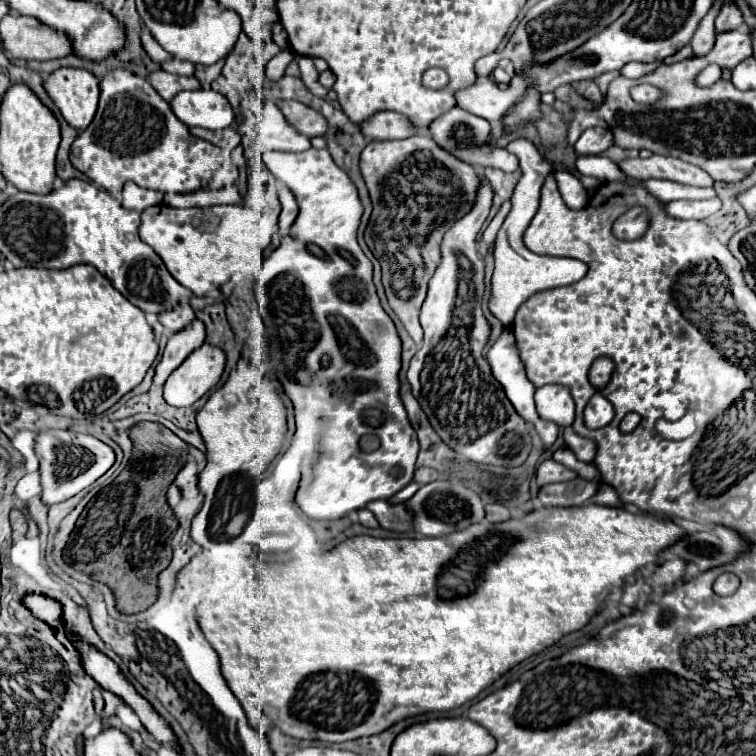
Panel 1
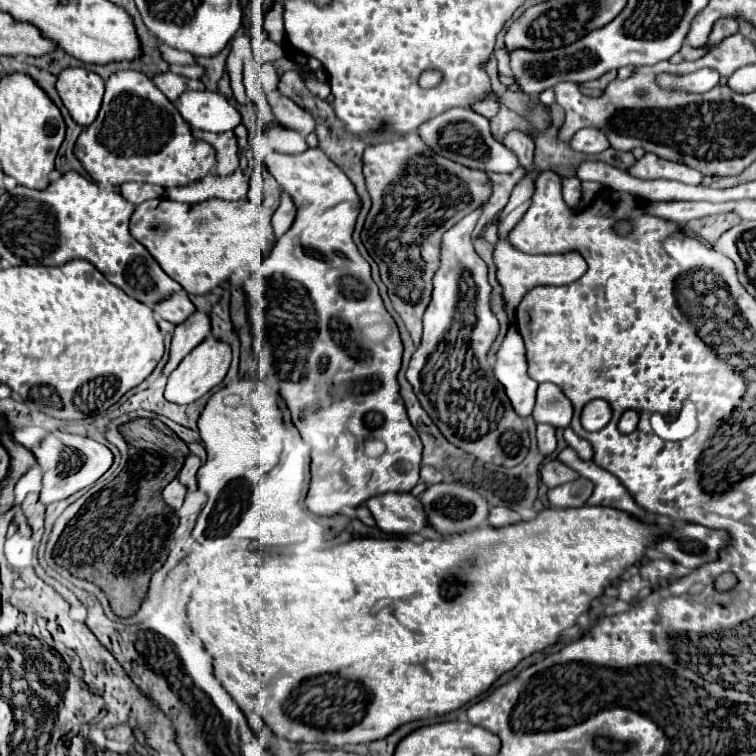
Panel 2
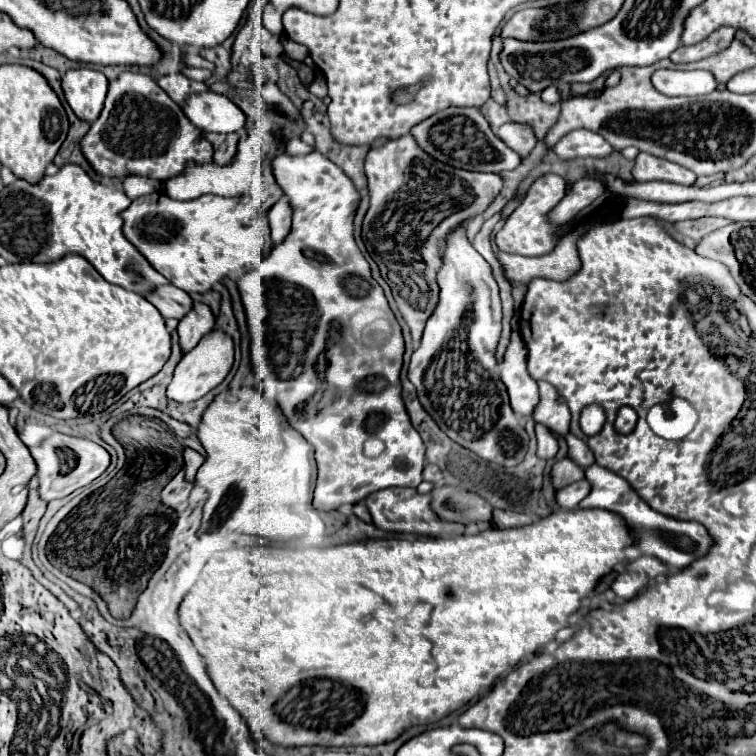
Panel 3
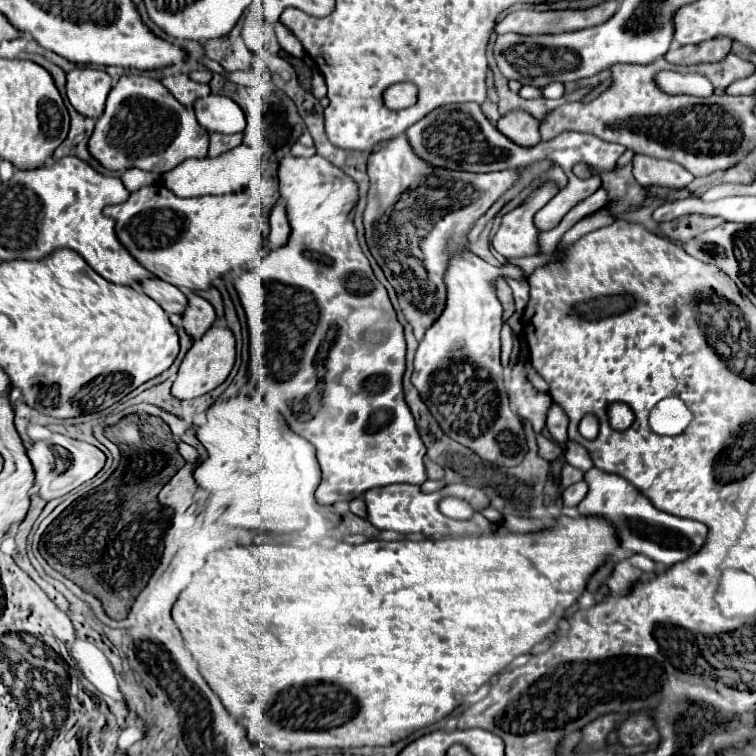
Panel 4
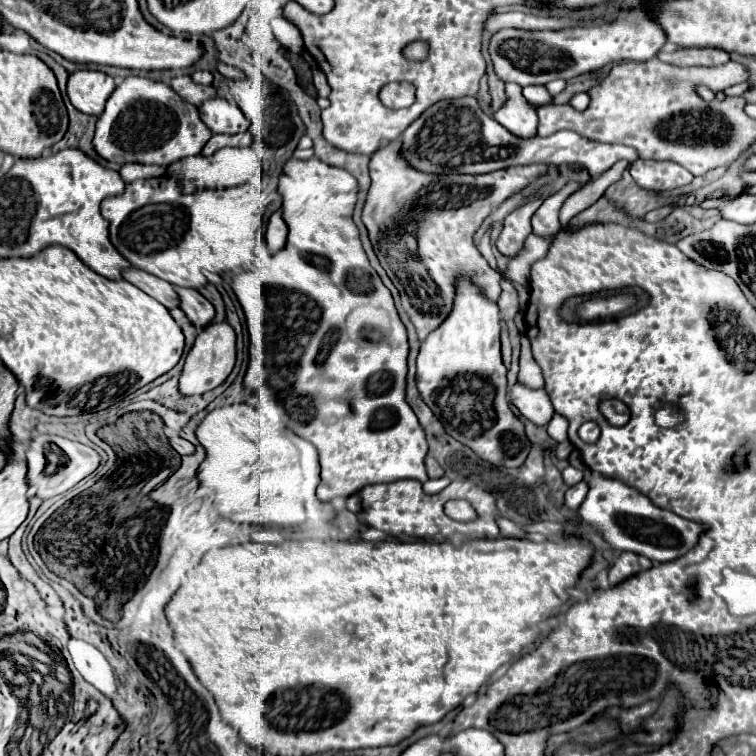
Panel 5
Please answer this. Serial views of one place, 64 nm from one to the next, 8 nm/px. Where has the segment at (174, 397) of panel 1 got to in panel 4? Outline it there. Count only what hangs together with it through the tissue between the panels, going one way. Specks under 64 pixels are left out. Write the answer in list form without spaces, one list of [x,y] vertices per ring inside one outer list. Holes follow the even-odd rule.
[[[226,326],[208,328],[204,338],[198,338],[192,344],[192,348],[188,350],[188,354],[184,356],[180,370],[178,370],[178,378],[172,384],[172,394],[178,400],[192,400],[196,396],[202,396],[202,394],[214,390],[216,386],[220,386],[228,378],[228,374],[234,366],[234,358],[236,358],[236,350],[234,350],[232,330]]]

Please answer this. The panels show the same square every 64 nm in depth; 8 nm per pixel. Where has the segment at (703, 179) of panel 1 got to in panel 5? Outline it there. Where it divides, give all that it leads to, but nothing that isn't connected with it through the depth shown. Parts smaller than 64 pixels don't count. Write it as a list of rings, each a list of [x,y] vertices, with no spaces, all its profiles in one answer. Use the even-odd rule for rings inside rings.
[[[642,158],[630,164],[630,172],[640,187],[656,192],[669,191],[690,184],[694,178],[676,162],[656,162]]]

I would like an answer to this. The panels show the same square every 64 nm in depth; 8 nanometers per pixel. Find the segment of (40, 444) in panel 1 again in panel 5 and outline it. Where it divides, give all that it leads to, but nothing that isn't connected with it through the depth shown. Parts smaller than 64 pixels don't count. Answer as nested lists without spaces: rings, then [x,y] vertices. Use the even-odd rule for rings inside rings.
[[[60,436],[32,438],[32,442],[28,444],[28,450],[26,450],[26,458],[28,458],[28,484],[36,490],[36,496],[42,500],[64,494],[76,482],[80,482],[82,478],[92,474],[100,464],[100,456],[90,446],[84,446],[80,442],[72,442],[72,440],[60,438]]]

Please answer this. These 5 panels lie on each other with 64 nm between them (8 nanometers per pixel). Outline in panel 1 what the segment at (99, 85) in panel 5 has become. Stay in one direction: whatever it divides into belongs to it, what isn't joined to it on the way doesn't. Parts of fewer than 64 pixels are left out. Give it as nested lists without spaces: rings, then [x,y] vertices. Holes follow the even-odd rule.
[[[60,68],[46,78],[44,88],[54,98],[68,124],[78,132],[86,130],[100,100],[98,78],[82,68]]]

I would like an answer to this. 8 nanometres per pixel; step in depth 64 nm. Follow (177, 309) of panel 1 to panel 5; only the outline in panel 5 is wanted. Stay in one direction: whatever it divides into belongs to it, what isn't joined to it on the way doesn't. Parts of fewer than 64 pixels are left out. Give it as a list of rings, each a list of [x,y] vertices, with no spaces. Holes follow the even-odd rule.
[[[128,268],[128,270],[124,270],[122,278],[128,280],[130,284],[138,286],[138,288],[140,288],[142,292],[146,292],[148,296],[156,298],[156,300],[158,300],[160,304],[164,304],[166,308],[178,306],[178,296],[176,296],[172,284],[168,284],[168,282],[164,282],[164,280],[148,274],[148,272],[144,272],[144,270],[138,270],[138,268]]]

